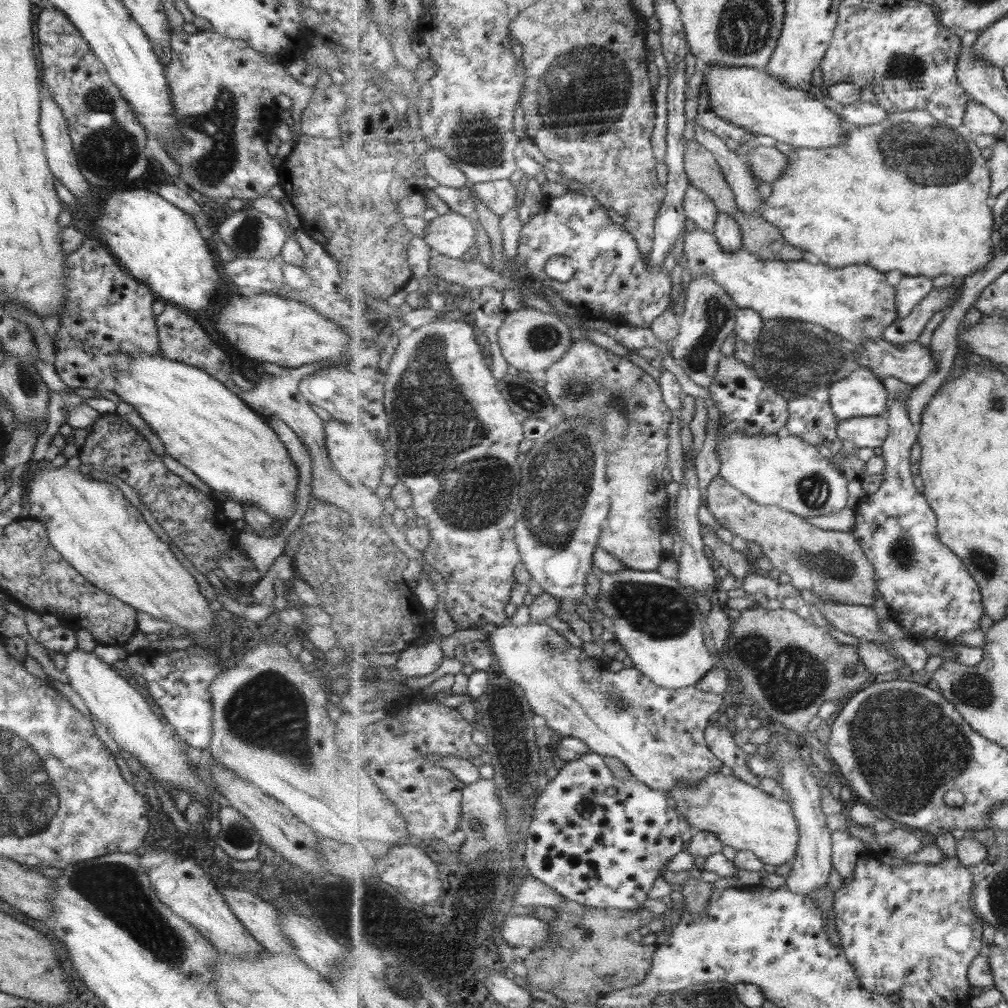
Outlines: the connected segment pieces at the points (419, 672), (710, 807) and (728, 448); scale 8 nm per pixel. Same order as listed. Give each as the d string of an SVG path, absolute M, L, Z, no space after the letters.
M429 642L424 645L413 644L405 651L396 655L394 663L392 664L403 676L429 676L435 672L441 662L443 662L443 648L439 643Z
M709 775L701 783L683 785L677 791L671 791L668 797L688 833L701 830L712 832L725 846L737 851L750 850L765 864L781 866L797 858L801 828L794 808L787 801L777 800L735 775Z
M727 429L727 437L716 446L720 473L727 483L765 506L778 506L793 514L823 516L845 508L849 500L848 479L814 445L788 433L775 436L747 436Z

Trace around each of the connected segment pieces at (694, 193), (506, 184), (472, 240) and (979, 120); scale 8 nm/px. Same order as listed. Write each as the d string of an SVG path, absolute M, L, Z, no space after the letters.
M691 185L684 198L684 210L690 225L714 234L719 210L718 205L706 192Z
M509 179L474 183L472 188L482 204L494 214L503 216L517 206L517 184Z
M450 209L430 222L424 239L437 253L451 258L468 258L477 251L477 233L473 220Z
M969 99L963 130L972 136L980 134L993 134L1001 137L1006 124L998 113L993 112L987 105Z

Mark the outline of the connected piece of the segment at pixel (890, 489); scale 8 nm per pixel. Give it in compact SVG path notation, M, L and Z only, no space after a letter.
M910 394L899 395L882 417L889 424L889 438L882 447L883 459L887 463L884 480L874 495L865 496L855 507L855 527L852 535L858 540L865 555L878 573L878 590L890 606L891 617L902 624L910 634L922 634L938 642L953 646L957 636L981 628L981 618L986 612L982 589L977 580L963 565L958 554L943 544L938 531L938 516L923 493L917 492L913 484L915 468L911 465L911 448L917 443L919 425L911 422L911 409L907 407Z

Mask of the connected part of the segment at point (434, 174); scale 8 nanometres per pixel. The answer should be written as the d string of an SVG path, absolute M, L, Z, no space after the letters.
M428 144L428 147L424 159L427 173L441 186L465 187L469 180L465 172L455 164L455 161L438 146Z

